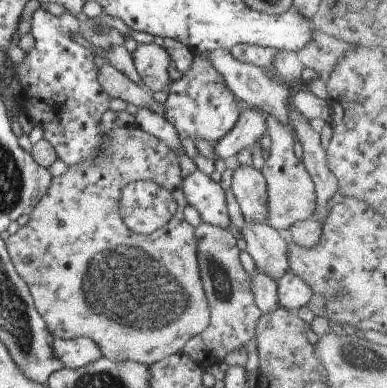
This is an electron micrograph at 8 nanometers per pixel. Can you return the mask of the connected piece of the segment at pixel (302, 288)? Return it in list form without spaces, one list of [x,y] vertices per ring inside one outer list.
[[[286,270],[282,277],[276,279],[275,284],[279,306],[288,312],[294,313],[306,305],[313,294],[309,285],[290,270]]]

